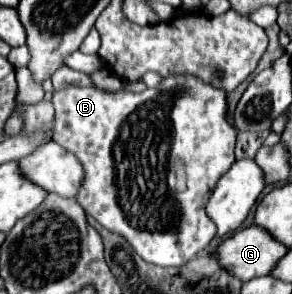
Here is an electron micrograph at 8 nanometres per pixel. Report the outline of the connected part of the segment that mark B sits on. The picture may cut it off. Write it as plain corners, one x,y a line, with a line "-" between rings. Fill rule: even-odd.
171,75
171,77
165,77
161,81
159,87
155,89
145,89
143,93
127,93
127,91
119,91
119,93
109,93
109,91
103,91
103,89
97,89
97,87
63,87
59,91
53,93
53,99
51,99
53,107
55,107
55,131
53,131
53,141
59,143
61,147
65,147
67,151
71,151
73,155
77,155
77,159
81,161
83,169
85,169
85,179
83,179
83,185
79,189
79,195
77,195
77,201
79,205
85,209
85,213
93,215
103,227
107,227
109,231
115,231
119,235
123,235
129,245
149,263
153,265
159,265
159,267
179,267
179,265
185,265
191,257
195,257
199,251
203,251
209,241
215,237
215,223
211,223
211,219
207,217
205,213
205,205
207,205
207,199
209,199
209,193
213,191
217,179
233,165
235,161
235,155
233,155
233,149
235,149
235,129
231,127
231,123
227,121
227,101
225,101
225,91
221,89
215,89
207,83
203,83
201,79
197,77
189,77
189,75
-
177,163
181,165
181,171
179,175
183,173
183,179
179,181
177,177

